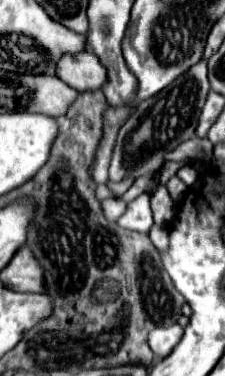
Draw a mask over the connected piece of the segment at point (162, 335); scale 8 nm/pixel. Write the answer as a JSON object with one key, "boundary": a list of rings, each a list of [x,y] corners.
{"boundary":[[[178,323],[170,325],[170,327],[154,327],[148,333],[148,345],[154,351],[156,359],[162,359],[170,353],[170,349],[180,341],[182,337],[182,327]]]}

